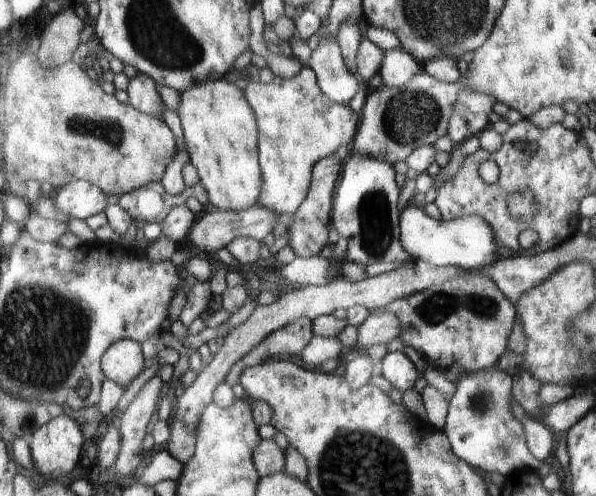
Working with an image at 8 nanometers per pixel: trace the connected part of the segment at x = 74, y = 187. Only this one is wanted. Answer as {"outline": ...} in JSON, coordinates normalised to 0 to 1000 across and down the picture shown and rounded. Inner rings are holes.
{"outline":[[[128,363],[94,383],[92,415],[97,425],[144,450],[153,438],[174,429],[181,417],[178,387],[158,367]]]}

